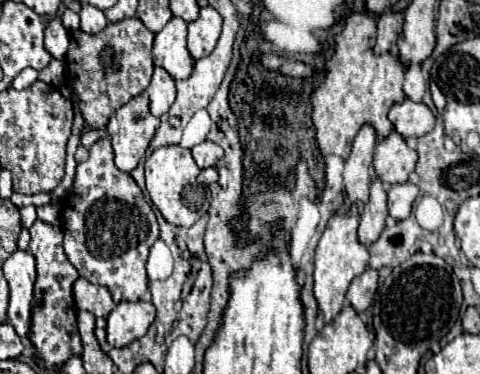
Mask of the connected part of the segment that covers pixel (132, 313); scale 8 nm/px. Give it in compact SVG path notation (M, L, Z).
M118 302L116 308L106 318L106 340L110 346L122 348L128 346L132 340L144 336L148 326L156 316L152 302Z

